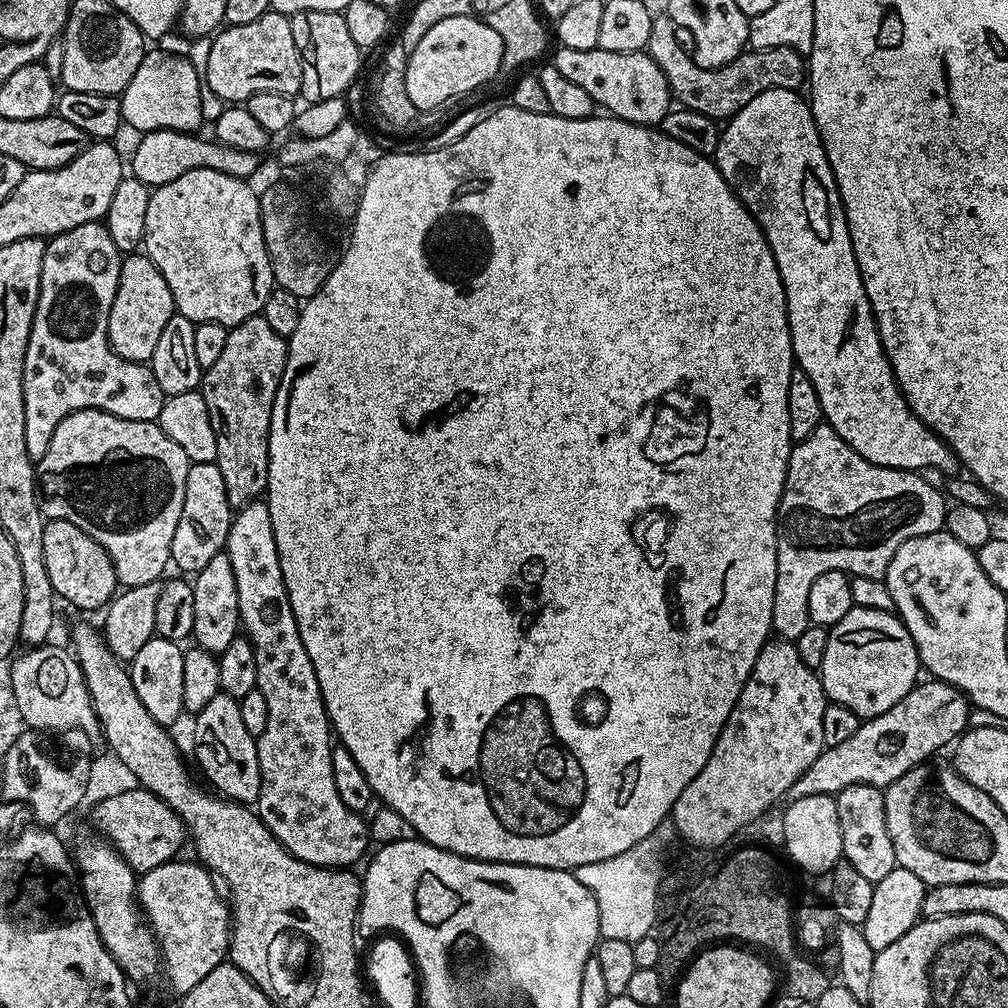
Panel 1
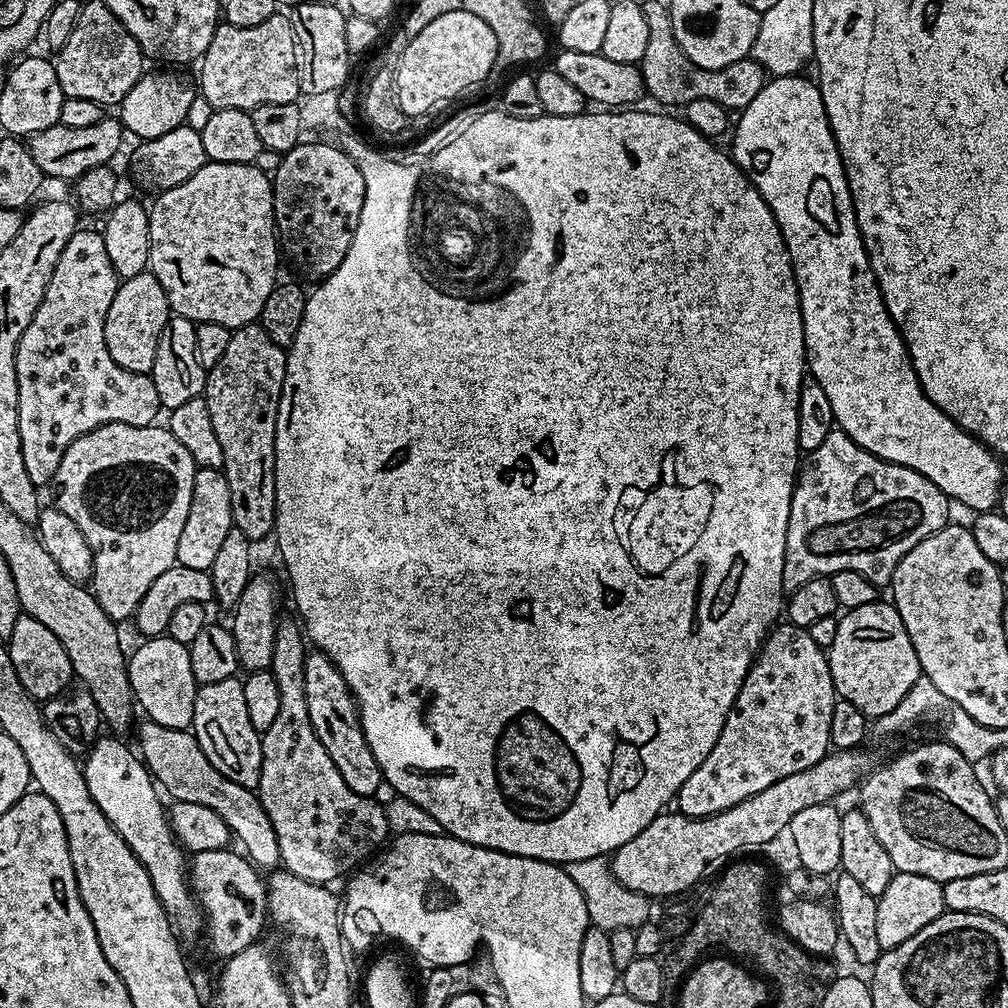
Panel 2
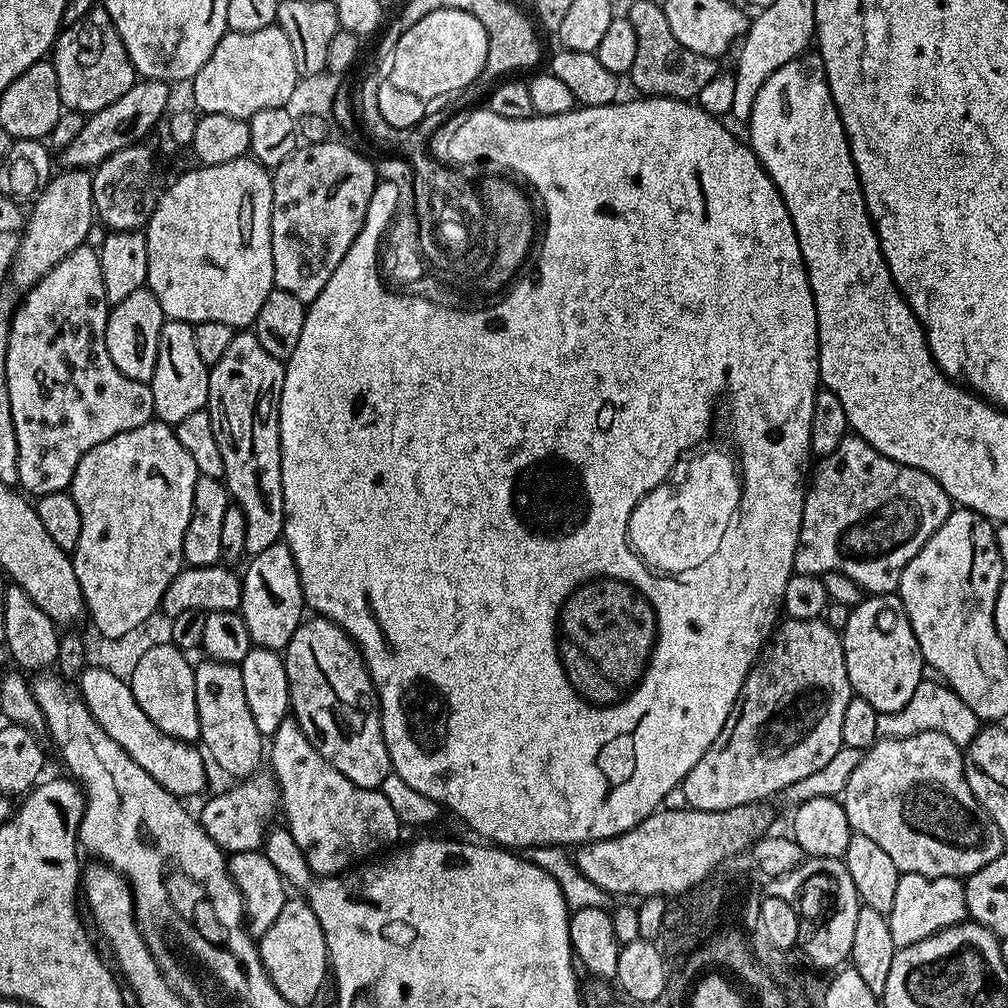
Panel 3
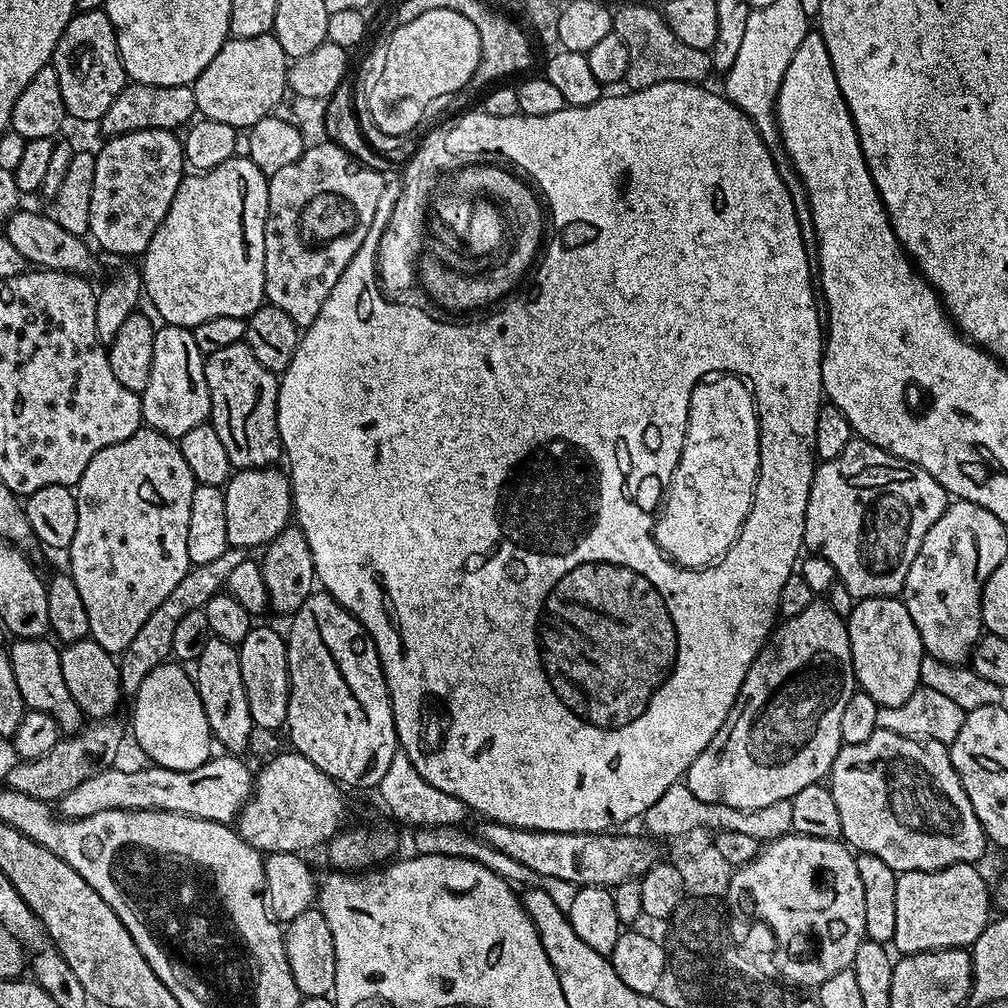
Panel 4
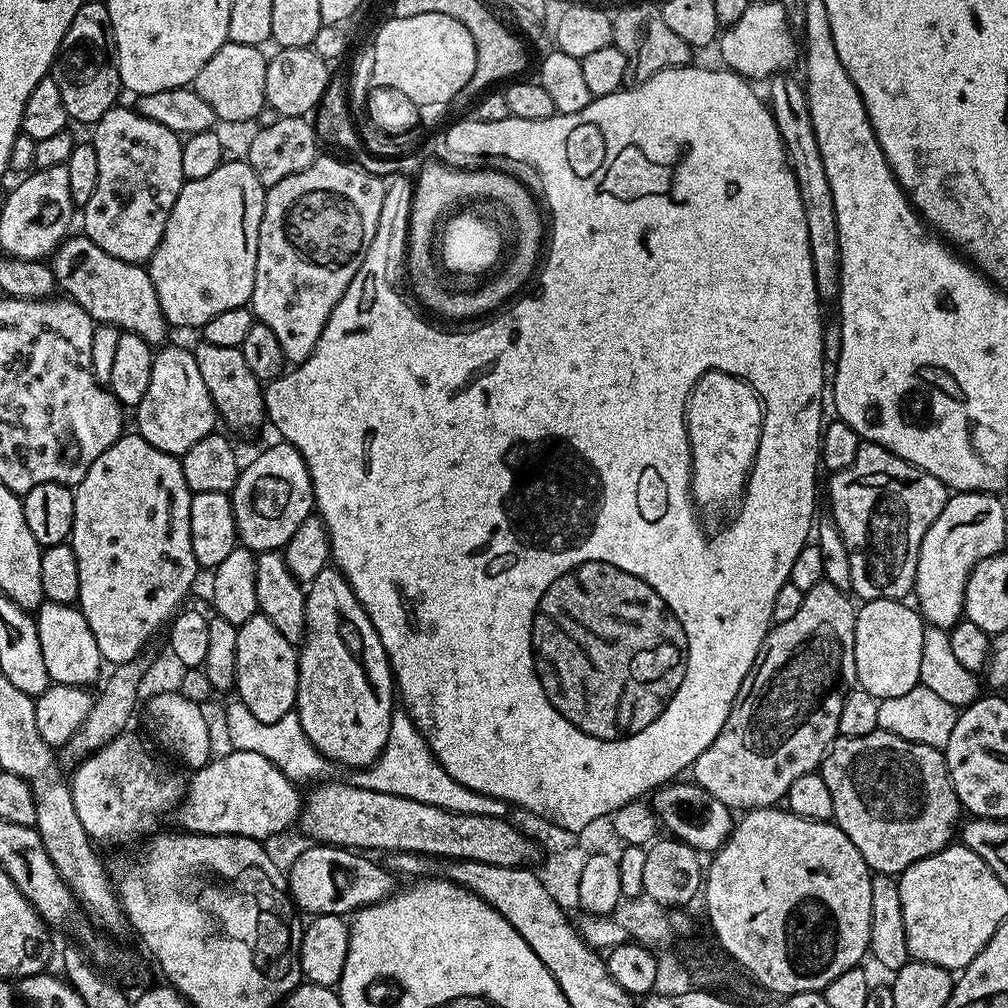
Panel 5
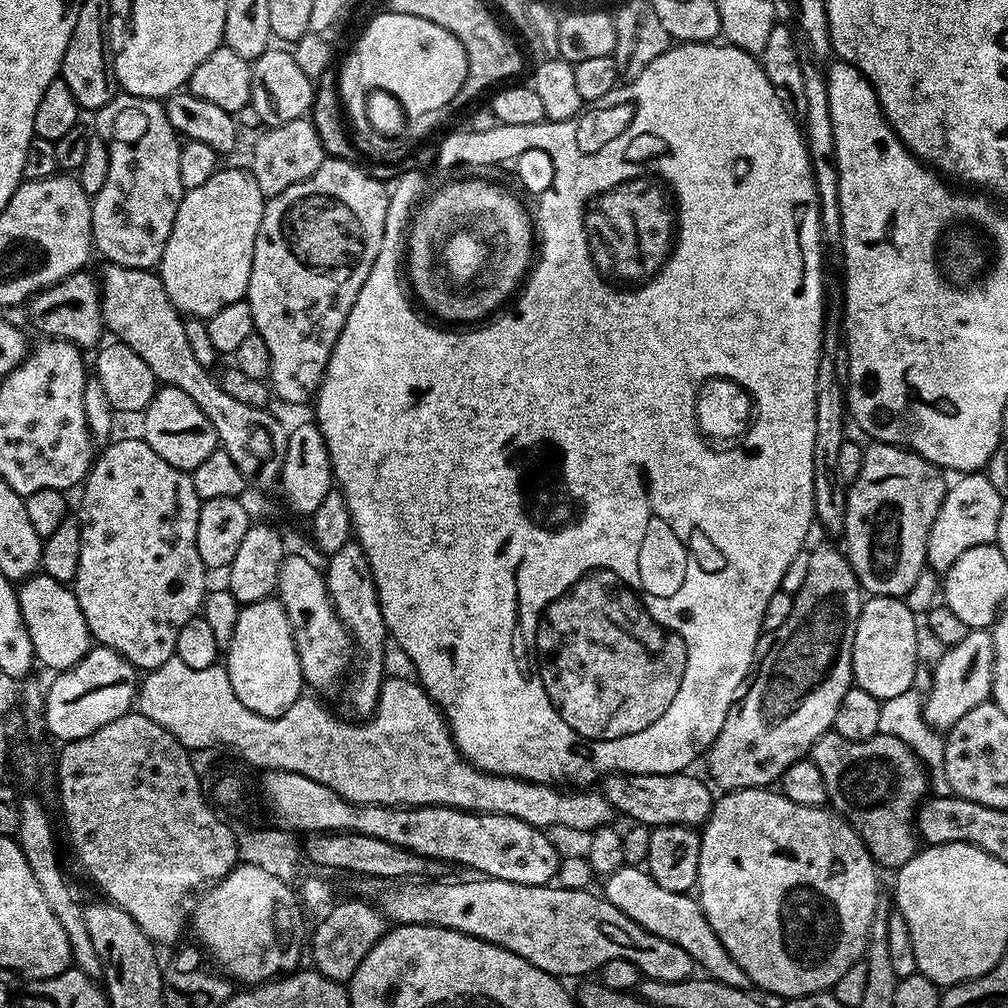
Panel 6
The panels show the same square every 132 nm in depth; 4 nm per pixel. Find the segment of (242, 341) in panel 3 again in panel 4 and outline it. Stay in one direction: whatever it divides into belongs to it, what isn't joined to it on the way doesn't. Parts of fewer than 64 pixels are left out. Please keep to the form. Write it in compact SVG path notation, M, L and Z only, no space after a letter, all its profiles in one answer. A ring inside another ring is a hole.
M241 342L234 346L225 346L223 350L218 350L214 354L207 356L204 362L204 373L206 374L206 386L210 394L210 423L214 426L214 430L218 430L218 438L222 438L222 446L226 446L226 454L230 458L233 469L241 468L271 468L277 463L276 459L281 459L282 445L280 435L278 434L278 426L276 425L276 403L278 402L278 390L280 389L280 381L277 373L266 370L266 366L262 366L262 362L258 362L258 358L254 358L254 350L250 350L247 344ZM230 546L221 557L214 558L213 562L198 564L189 569L182 581L178 582L174 590L163 600L161 606L158 606L153 614L150 614L150 618L142 624L142 628L134 636L127 651L121 655L118 667L120 687L125 695L134 696L146 674L171 657L175 627L182 618L191 610L203 608L210 598L216 596L217 592L225 587L231 571L249 558L249 549Z

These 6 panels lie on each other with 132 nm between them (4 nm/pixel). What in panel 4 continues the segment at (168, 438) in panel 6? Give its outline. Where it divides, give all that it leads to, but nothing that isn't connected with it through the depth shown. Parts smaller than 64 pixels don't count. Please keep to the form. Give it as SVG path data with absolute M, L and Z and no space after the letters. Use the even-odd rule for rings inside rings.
M173 324L156 328L150 382L146 382L146 390L140 397L143 423L147 427L164 436L179 438L186 430L194 430L194 426L209 419L212 407L204 373L205 359L194 342L192 329Z

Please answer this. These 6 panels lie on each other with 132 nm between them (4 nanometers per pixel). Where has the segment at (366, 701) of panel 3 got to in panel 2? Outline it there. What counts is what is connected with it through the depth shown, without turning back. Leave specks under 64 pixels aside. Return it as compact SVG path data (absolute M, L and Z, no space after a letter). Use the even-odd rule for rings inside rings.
M312 650L304 657L304 677L314 732L318 734L322 746L326 746L326 754L330 754L334 766L338 766L342 782L346 782L346 786L350 786L354 794L375 797L378 786L382 783L380 767L374 754L370 754L370 746L360 729L356 702L352 699L352 693L349 692L344 679L341 678L340 671L323 652Z

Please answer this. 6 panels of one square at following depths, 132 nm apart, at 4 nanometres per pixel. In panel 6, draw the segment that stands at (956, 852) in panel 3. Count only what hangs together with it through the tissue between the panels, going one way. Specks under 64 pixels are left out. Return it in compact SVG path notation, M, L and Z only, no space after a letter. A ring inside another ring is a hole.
M829 730L825 736L818 738L810 753L810 759L822 770L822 779L826 781L828 804L847 820L849 826L860 835L860 840L868 847L872 859L881 869L895 870L906 862L910 862L912 855L918 851L918 833L914 827L916 823L916 809L924 803L929 795L926 771L920 759L906 746L906 742L898 742L893 736L874 735L868 740L847 740Z

